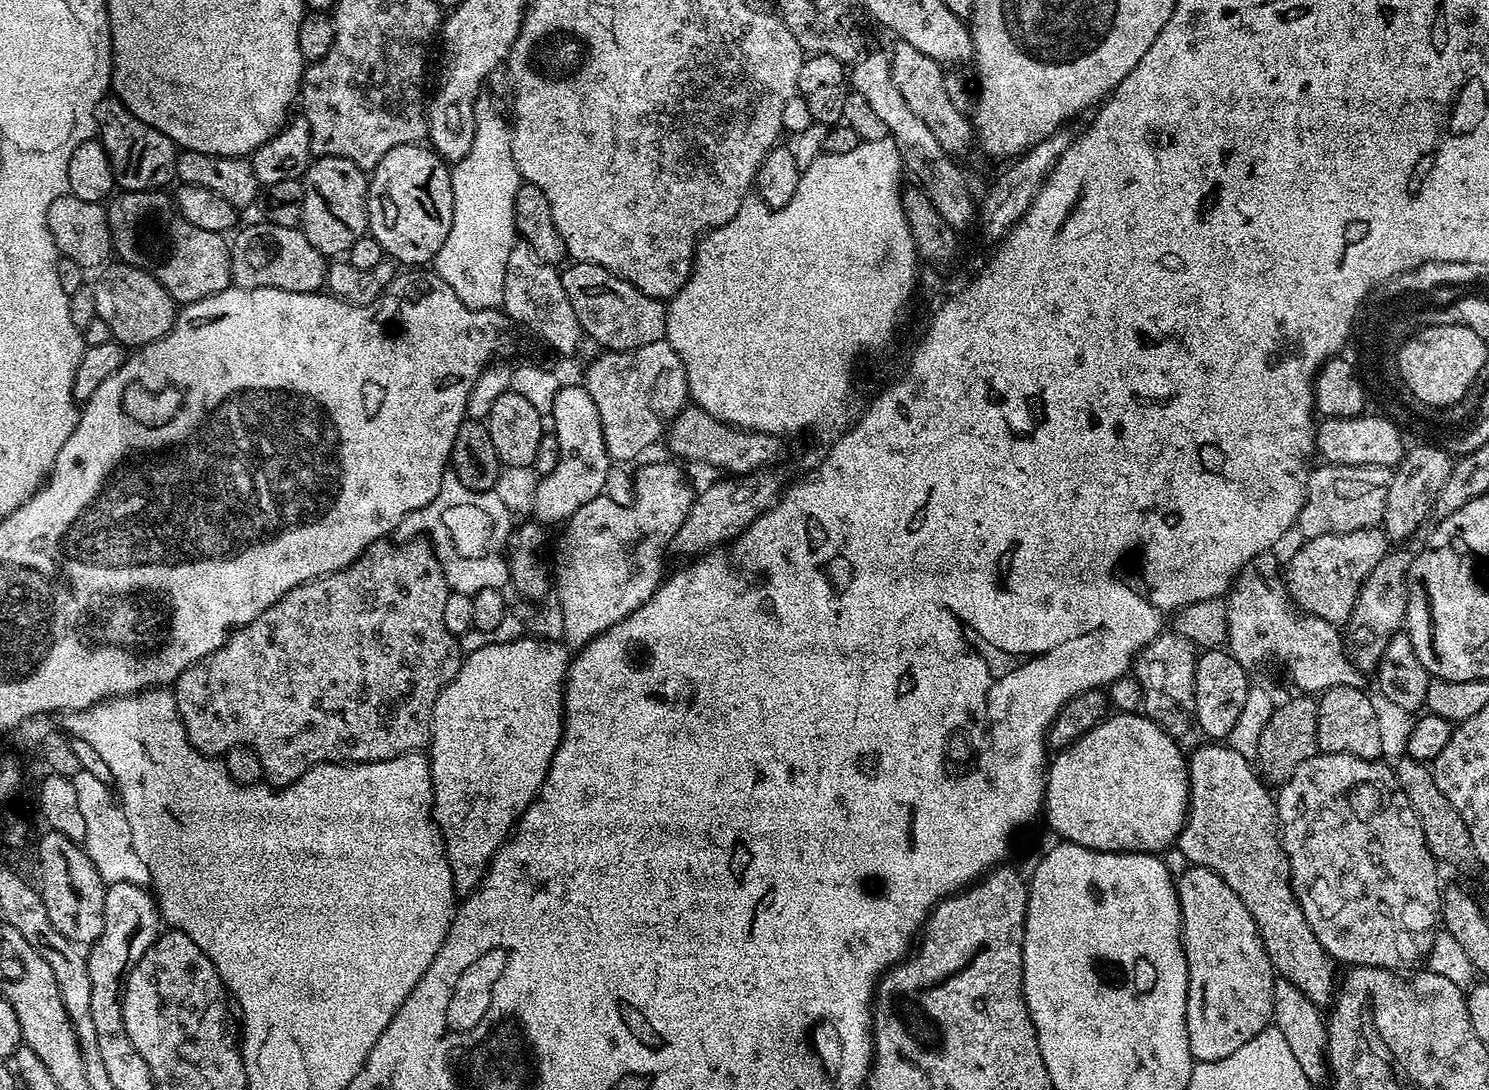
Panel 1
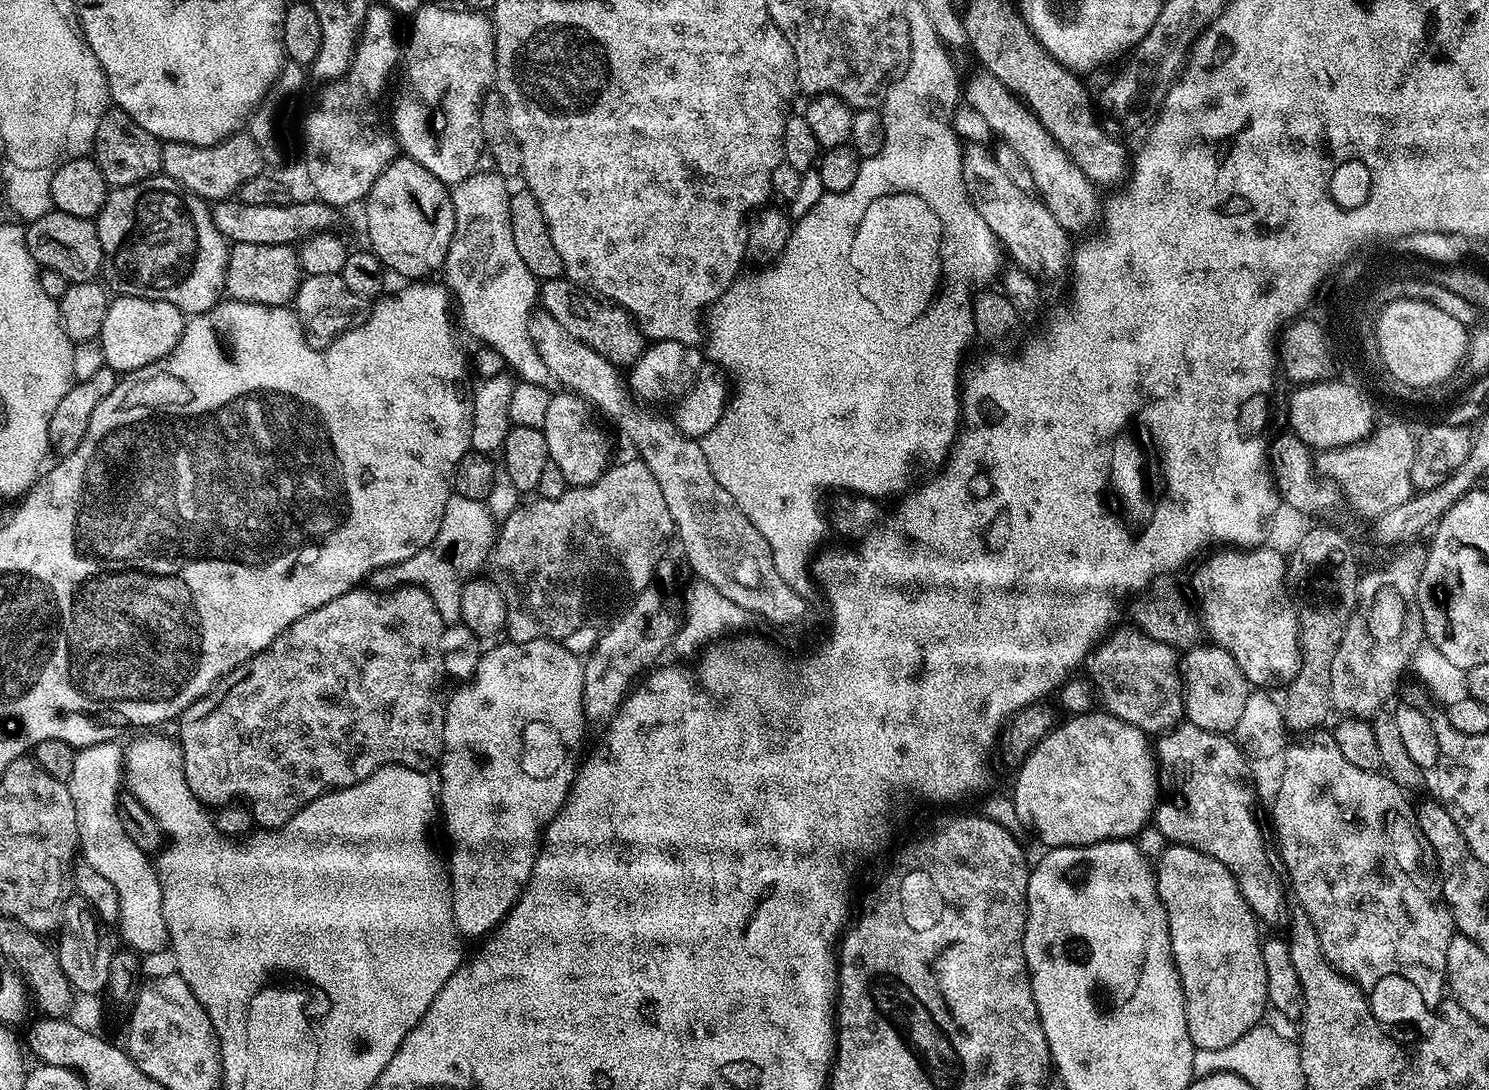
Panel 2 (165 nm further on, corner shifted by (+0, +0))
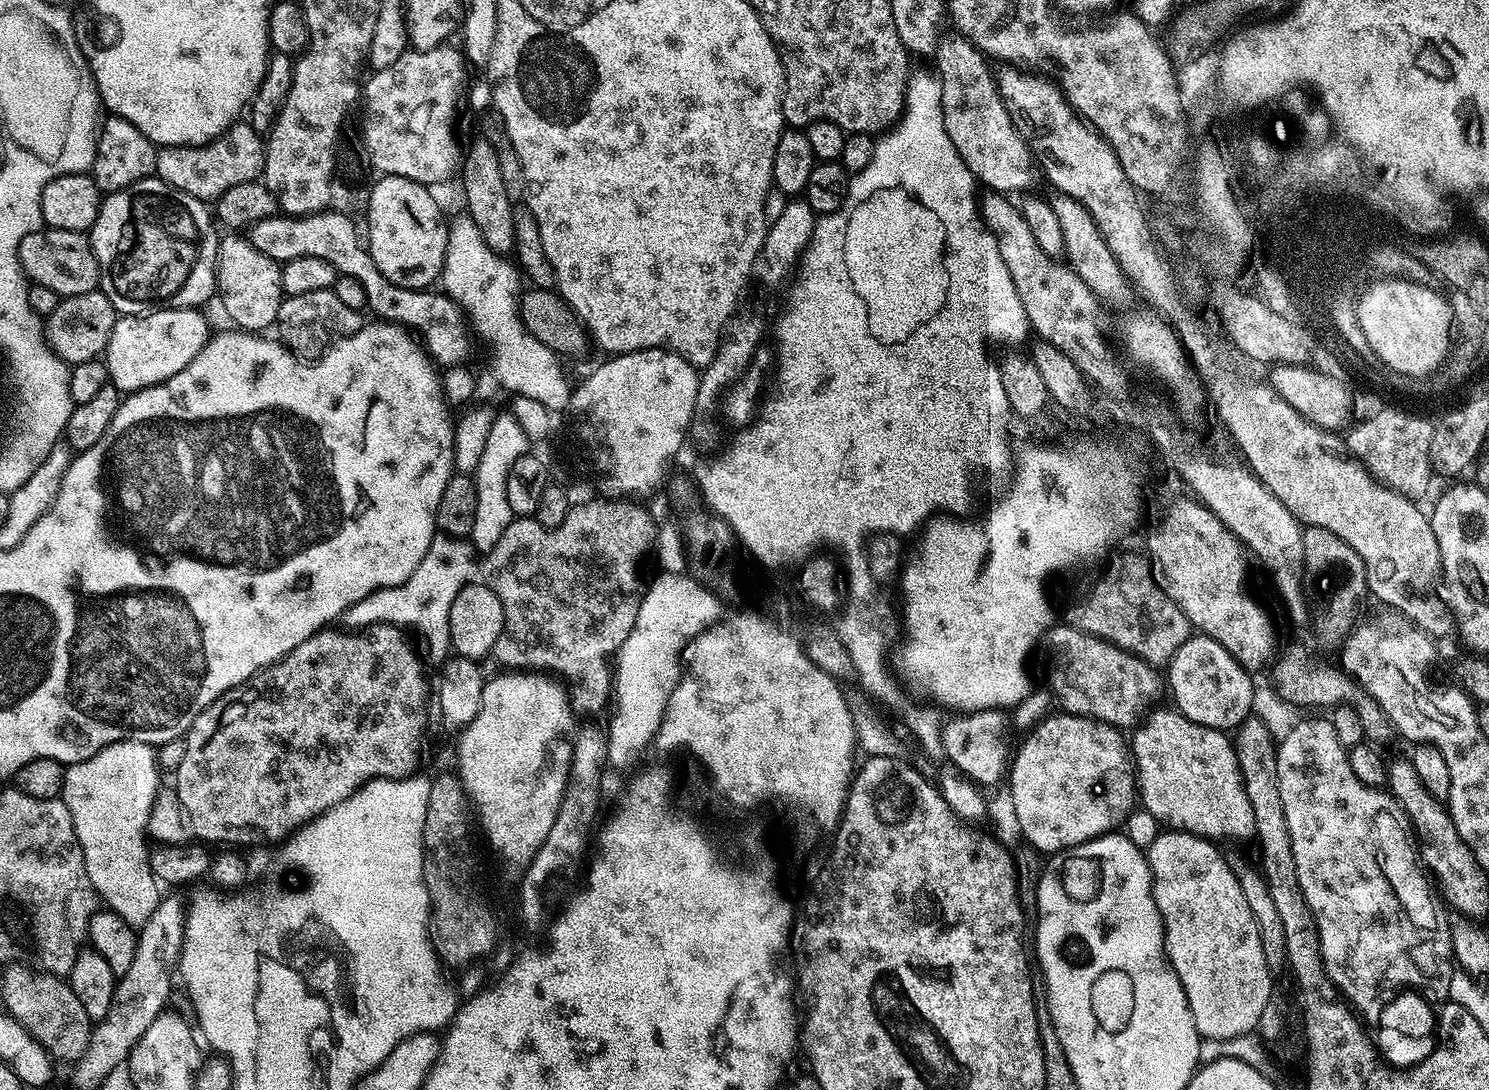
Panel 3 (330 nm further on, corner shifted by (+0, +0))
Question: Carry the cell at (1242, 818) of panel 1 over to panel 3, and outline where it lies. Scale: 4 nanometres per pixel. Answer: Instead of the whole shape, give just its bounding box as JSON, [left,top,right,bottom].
[1130,707,1256,838]

